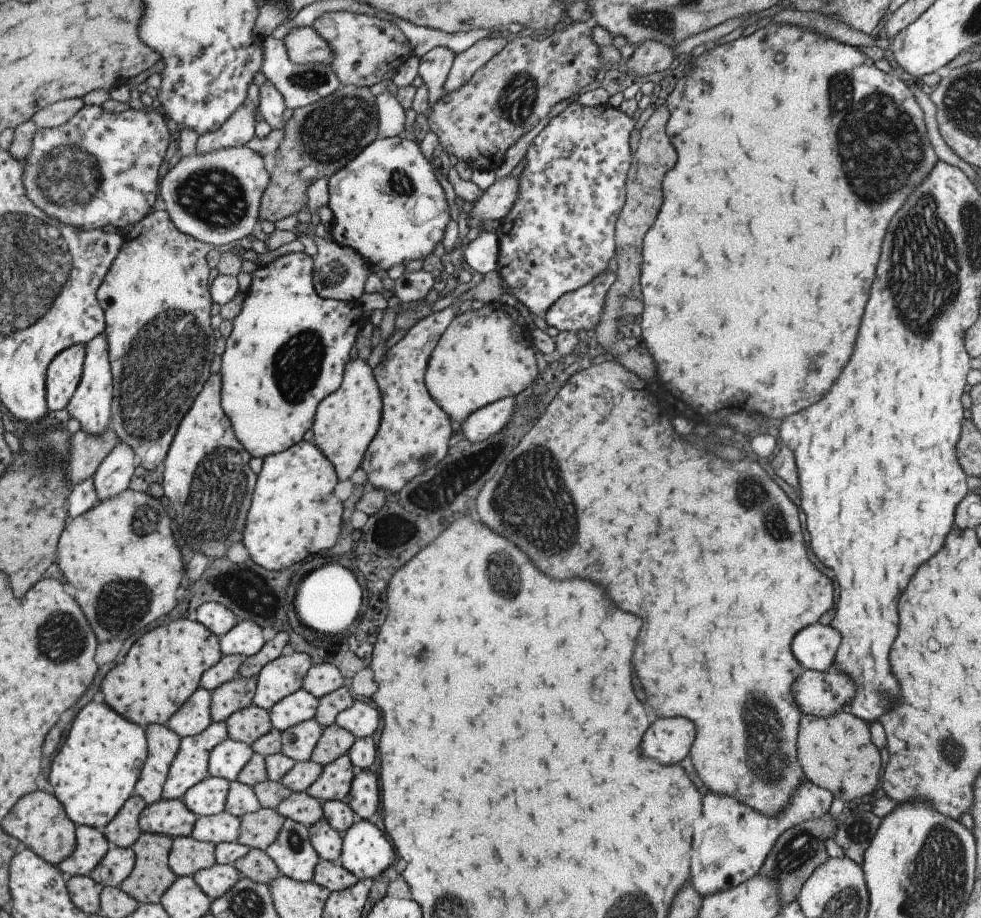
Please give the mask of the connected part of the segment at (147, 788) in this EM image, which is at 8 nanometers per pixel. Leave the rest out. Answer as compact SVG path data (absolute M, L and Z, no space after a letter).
M152 724L144 727L146 738L147 756L137 777L134 794L140 796L146 805L153 804L160 799L161 789L168 773L171 761L175 756L180 743L180 737L169 730L165 725Z

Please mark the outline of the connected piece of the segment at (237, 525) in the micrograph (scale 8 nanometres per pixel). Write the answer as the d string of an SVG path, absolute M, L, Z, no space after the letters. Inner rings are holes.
M220 373L210 374L189 410L179 421L162 460L161 480L164 495L169 498L173 508L172 526L177 526L177 532L193 548L193 553L202 552L213 559L220 559L225 555L225 547L231 542L239 542L256 479L256 474L249 469L251 456L235 438L230 420L221 408L221 383Z

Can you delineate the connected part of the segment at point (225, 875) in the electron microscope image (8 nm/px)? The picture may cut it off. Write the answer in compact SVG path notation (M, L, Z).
M213 864L212 867L201 869L192 874L195 884L212 901L223 896L241 876L233 865Z

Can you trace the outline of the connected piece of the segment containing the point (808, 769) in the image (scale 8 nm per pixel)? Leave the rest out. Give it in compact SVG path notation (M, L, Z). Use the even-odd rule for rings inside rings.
M848 709L841 710L828 717L817 717L810 713L801 714L796 736L796 759L805 778L818 787L828 790L831 798L840 798L844 804L853 799L869 800L878 792L884 755L871 744L865 722L853 716Z

